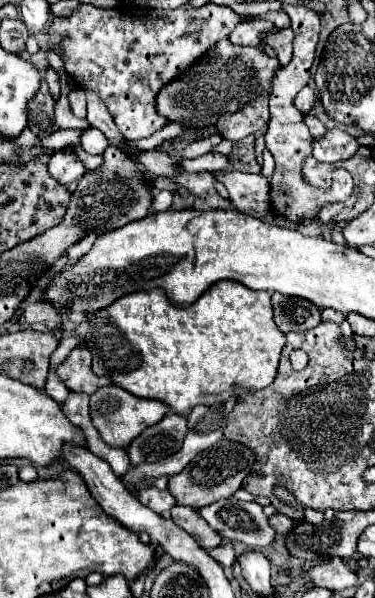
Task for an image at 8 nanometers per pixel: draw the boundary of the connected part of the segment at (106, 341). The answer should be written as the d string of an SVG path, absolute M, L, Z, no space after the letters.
M221 280L221 282L213 284L211 288L207 288L199 296L199 300L189 304L189 308L177 308L175 304L169 304L169 298L159 288L153 288L153 292L133 292L133 296L121 296L121 300L115 300L113 304L109 304L109 308L103 308L101 312L87 312L85 320L75 328L75 336L81 342L85 342L87 348L91 350L91 354L93 354L91 368L93 368L93 372L97 376L109 376L113 380L113 384L125 388L127 392L131 392L135 396L161 400L173 412L177 412L181 416L189 416L191 408L197 406L197 404L211 406L215 402L227 402L231 394L239 394L239 392L245 392L245 390L259 390L259 388L269 386L271 380L275 378L275 372L277 372L277 362L279 362L281 348L285 346L285 334L273 322L271 294L267 294L267 292L253 292L253 290L245 288L243 284L237 284L237 282L231 282L231 280Z

